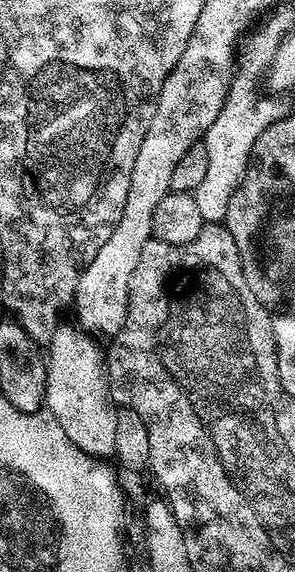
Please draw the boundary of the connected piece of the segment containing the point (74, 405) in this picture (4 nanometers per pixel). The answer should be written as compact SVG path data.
M61 324L54 332L51 342L46 346L48 379L46 380L47 413L70 436L78 448L101 460L111 459L114 455L114 424L116 410L112 395L108 392L108 371L106 354L92 338L87 329L79 325Z

